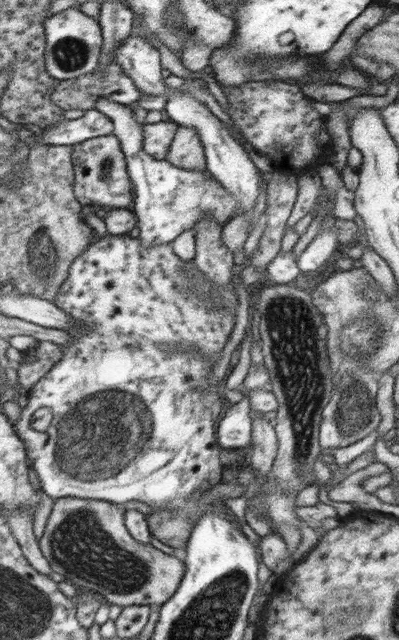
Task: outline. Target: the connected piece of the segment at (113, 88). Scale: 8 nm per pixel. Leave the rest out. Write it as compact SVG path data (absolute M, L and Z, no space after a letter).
M111 63L105 69L96 69L75 79L60 79L53 89L52 101L64 111L68 109L89 110L95 108L98 98L108 98L111 102L131 105L142 96L134 80L122 69L121 65Z

